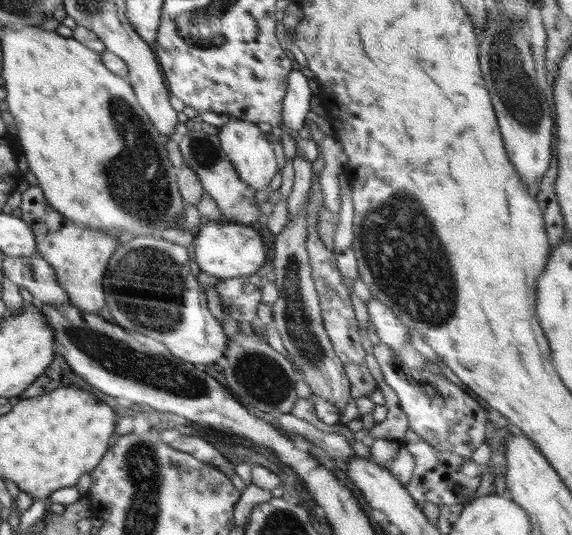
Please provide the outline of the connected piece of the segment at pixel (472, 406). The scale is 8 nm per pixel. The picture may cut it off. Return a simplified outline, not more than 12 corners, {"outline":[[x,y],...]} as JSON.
{"outline":[[372,355],[409,429],[470,460],[487,411],[442,373]]}

